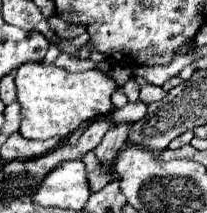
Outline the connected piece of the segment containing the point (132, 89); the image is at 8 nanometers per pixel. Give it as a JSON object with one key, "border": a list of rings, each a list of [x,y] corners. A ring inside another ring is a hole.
{"border":[[[130,78],[124,86],[118,86],[124,94],[126,94],[126,98],[128,98],[128,102],[136,102],[138,100],[138,92],[140,92],[140,86],[138,86],[138,82],[134,80],[134,78]]]}

